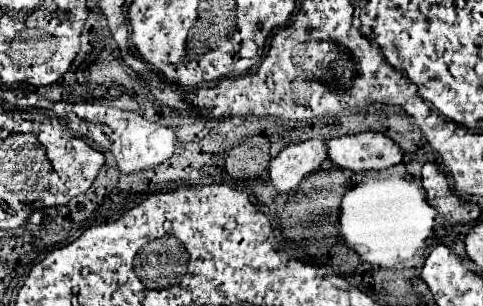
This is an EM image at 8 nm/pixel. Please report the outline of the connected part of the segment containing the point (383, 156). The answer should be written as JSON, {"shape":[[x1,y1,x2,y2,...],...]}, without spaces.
{"shape":[[372,131,330,139,326,147,328,161,352,173,380,171,402,161,402,149,386,135]]}

